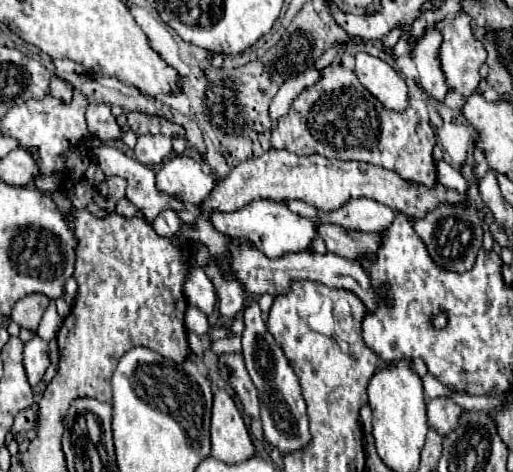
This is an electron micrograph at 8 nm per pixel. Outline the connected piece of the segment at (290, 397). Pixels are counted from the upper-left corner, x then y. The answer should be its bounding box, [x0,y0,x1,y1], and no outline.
[242,300,312,456]

